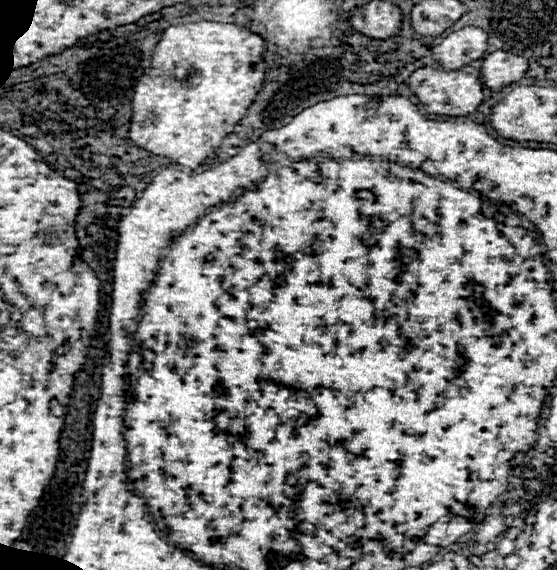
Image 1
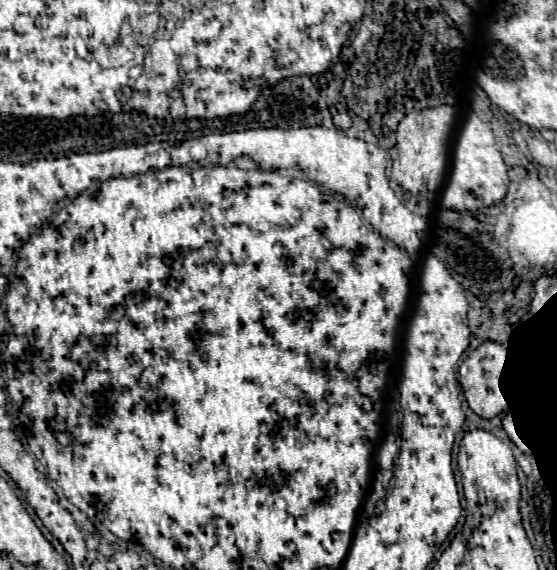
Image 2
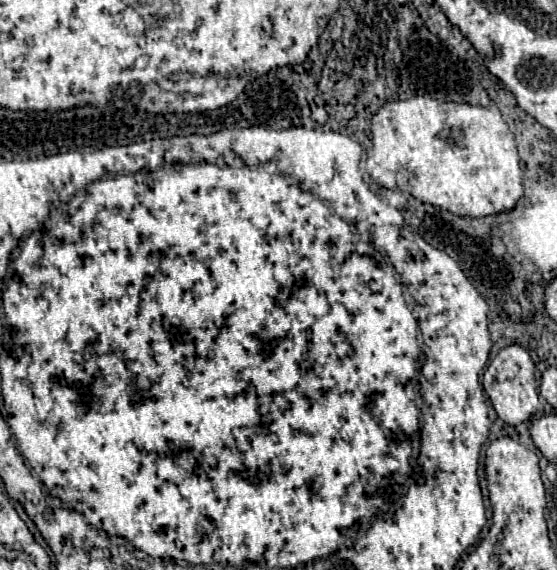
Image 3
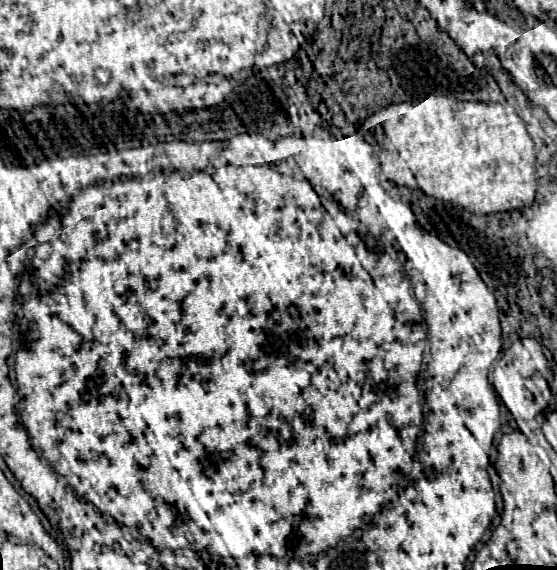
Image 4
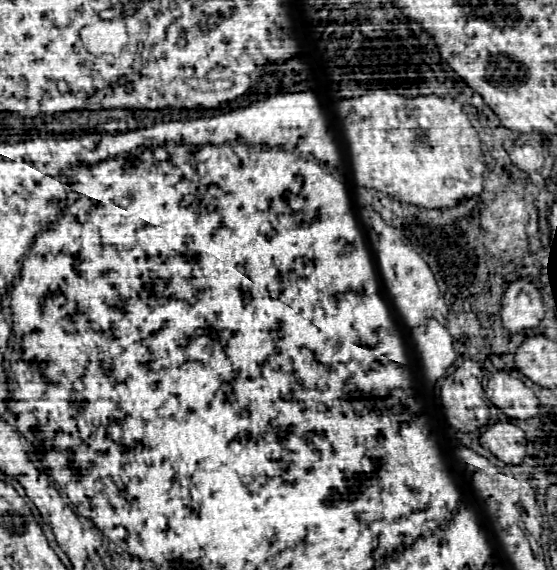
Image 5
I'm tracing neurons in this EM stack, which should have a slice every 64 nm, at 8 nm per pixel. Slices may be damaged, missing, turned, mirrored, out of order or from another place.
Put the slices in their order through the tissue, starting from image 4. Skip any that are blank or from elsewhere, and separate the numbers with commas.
4, 3, 2, 1, 5

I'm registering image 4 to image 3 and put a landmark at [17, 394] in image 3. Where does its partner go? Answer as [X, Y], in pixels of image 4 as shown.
[28, 389]

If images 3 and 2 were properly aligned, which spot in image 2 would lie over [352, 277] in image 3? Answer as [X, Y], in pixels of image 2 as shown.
[379, 285]

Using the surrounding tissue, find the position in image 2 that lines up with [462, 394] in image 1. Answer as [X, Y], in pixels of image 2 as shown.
[244, 497]

